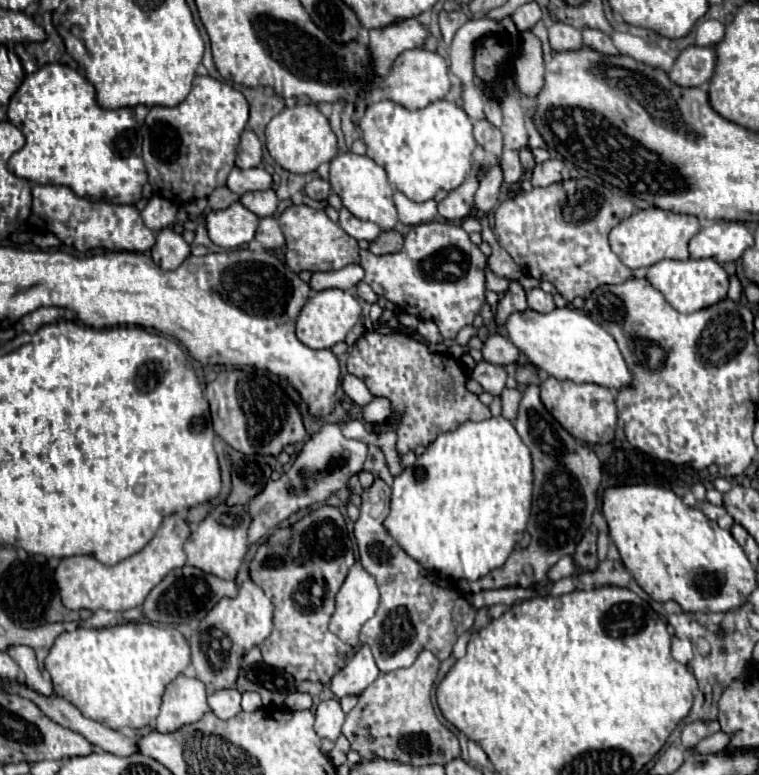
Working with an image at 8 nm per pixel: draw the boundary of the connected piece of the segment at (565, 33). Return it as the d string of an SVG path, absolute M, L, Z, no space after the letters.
M552 22L550 28L548 28L548 34L550 34L550 46L552 46L554 52L560 52L560 50L578 50L578 48L584 46L580 30L570 26L570 24Z

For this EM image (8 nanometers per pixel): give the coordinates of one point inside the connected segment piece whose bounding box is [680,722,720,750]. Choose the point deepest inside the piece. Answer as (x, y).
(692, 734)

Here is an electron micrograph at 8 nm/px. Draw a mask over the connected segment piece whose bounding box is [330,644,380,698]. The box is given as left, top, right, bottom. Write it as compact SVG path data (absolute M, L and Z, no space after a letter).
M362 646L348 662L346 666L332 678L330 690L336 694L336 698L348 696L348 694L360 694L366 686L370 686L380 676L380 670L374 662L370 646Z

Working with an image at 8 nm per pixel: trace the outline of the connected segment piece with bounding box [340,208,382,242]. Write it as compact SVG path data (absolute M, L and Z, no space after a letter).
M346 208L340 210L340 226L356 240L368 240L372 242L382 230L378 224L374 222L366 222L366 220L360 220L356 216L352 216Z

